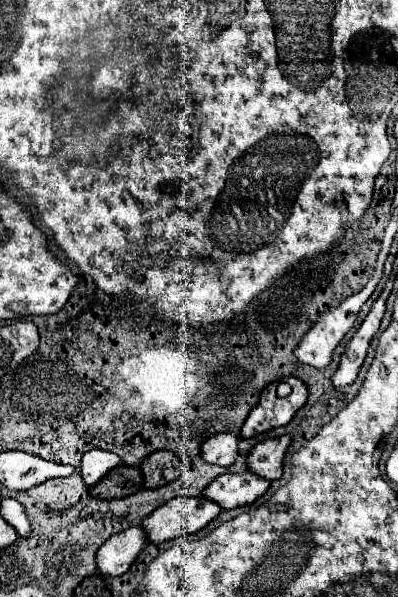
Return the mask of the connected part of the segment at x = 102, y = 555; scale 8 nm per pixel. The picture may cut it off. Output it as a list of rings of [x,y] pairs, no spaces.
[[[132,526],[124,532],[110,536],[96,552],[96,566],[102,576],[122,576],[136,556],[148,544],[140,526]]]

